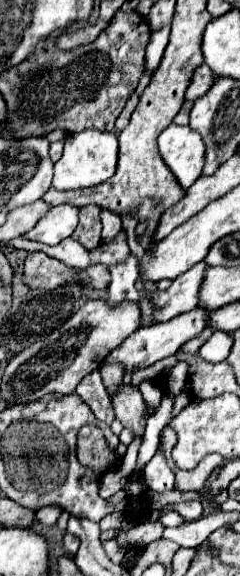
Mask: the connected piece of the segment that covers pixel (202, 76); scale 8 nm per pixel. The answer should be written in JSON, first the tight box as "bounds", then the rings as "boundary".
{"bounds":[186,67,216,101],"boundary":[[[198,67],[198,71],[194,73],[194,83],[190,83],[190,91],[186,91],[186,99],[196,101],[202,95],[206,95],[206,91],[210,91],[210,87],[214,85],[214,79],[216,75],[210,71],[210,67]]]}

